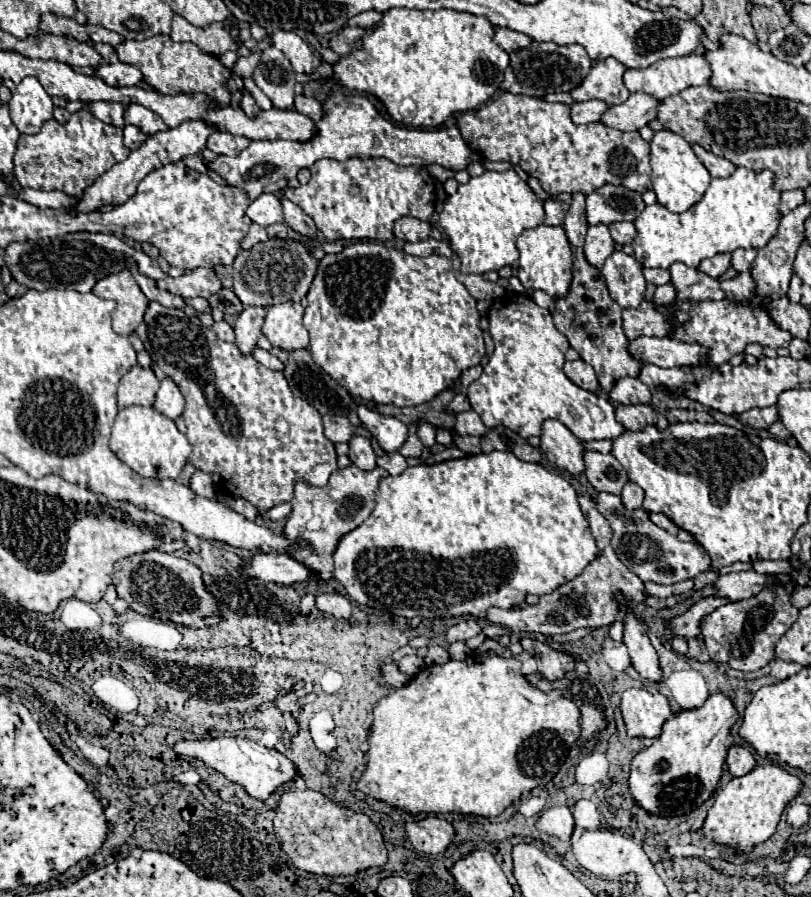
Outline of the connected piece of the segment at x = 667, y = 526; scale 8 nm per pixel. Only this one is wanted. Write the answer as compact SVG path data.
M650 514L650 518L652 518L652 522L656 524L656 526L660 526L660 528L664 528L666 532L670 532L670 534L678 534L678 526L676 524L672 524L672 520L668 518L668 516L664 516L664 514Z

